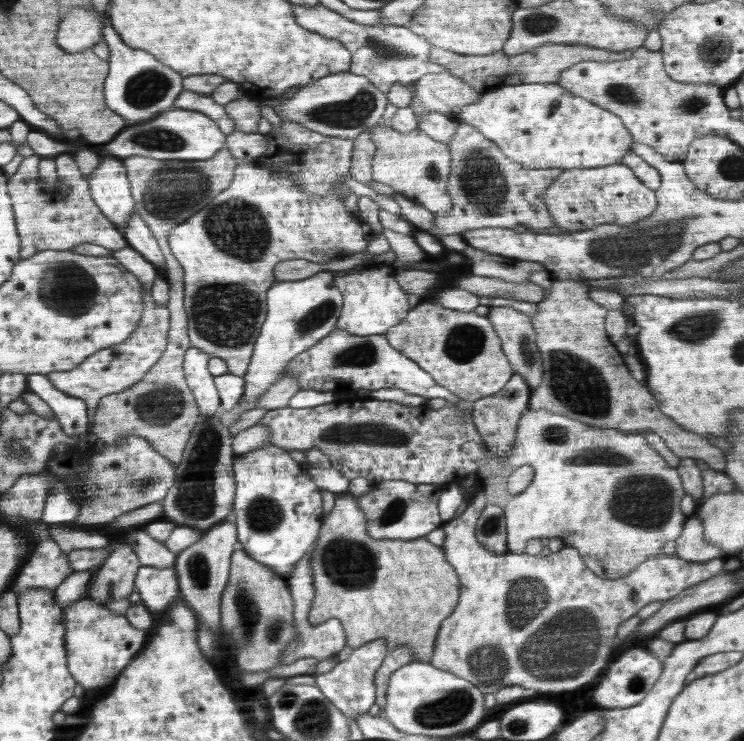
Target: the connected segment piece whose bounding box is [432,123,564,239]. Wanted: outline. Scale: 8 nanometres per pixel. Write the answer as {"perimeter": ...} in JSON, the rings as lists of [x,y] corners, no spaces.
{"perimeter":[[[458,123],[456,133],[446,145],[452,161],[446,185],[452,209],[446,215],[434,214],[432,235],[441,239],[472,229],[514,226],[526,226],[534,233],[542,233],[554,226],[554,218],[544,204],[544,192],[564,169],[522,166],[507,158],[494,142],[469,124]]]}

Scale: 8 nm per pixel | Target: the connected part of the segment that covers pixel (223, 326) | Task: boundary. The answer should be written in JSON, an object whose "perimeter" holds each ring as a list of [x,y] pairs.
{"perimeter":[[[240,162],[234,170],[234,178],[232,182],[224,189],[220,194],[217,194],[210,203],[208,203],[200,212],[197,212],[194,216],[190,216],[184,222],[181,222],[176,228],[170,230],[168,234],[168,246],[172,251],[176,260],[182,265],[183,268],[183,283],[184,283],[184,308],[186,308],[186,314],[188,318],[188,334],[189,341],[194,348],[204,350],[210,357],[216,356],[216,358],[222,358],[227,364],[228,373],[244,377],[246,370],[248,370],[248,364],[250,358],[252,358],[252,352],[254,350],[254,343],[256,342],[262,324],[267,317],[267,293],[276,281],[274,278],[274,267],[278,263],[294,260],[304,259],[315,263],[326,263],[332,258],[340,258],[346,255],[352,255],[355,252],[363,252],[368,246],[368,243],[374,238],[374,232],[370,226],[364,222],[358,216],[352,215],[348,212],[348,208],[344,206],[344,198],[342,198],[344,192],[338,192],[338,194],[328,194],[328,196],[312,196],[312,194],[306,194],[304,190],[300,190],[292,178],[292,174],[286,174],[286,172],[276,172],[276,170],[266,170],[264,166],[256,164],[256,162],[246,163]]]}

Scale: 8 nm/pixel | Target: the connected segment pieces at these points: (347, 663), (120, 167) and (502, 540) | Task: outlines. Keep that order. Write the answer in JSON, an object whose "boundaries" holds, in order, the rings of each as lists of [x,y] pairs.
{"boundaries":[[[[372,640],[360,648],[355,648],[348,658],[344,661],[338,661],[338,664],[329,672],[315,675],[316,686],[348,720],[356,720],[356,715],[368,712],[370,706],[375,702],[374,676],[376,676],[376,670],[380,668],[386,654],[386,640]]],[[[110,154],[99,155],[98,167],[90,173],[87,184],[102,214],[121,230],[134,211],[126,167],[123,160]]],[[[488,504],[475,525],[476,540],[489,552],[507,553],[507,527],[504,510]]]]}

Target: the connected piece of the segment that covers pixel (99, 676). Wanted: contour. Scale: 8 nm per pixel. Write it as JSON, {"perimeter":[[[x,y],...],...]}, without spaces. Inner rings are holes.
{"perimeter":[[[90,596],[64,607],[64,622],[64,647],[66,647],[67,667],[71,671],[72,678],[86,690],[111,687],[122,670],[146,646],[155,630],[152,626],[141,630],[131,626],[130,621],[124,615],[114,613],[108,607],[97,603]]]}

